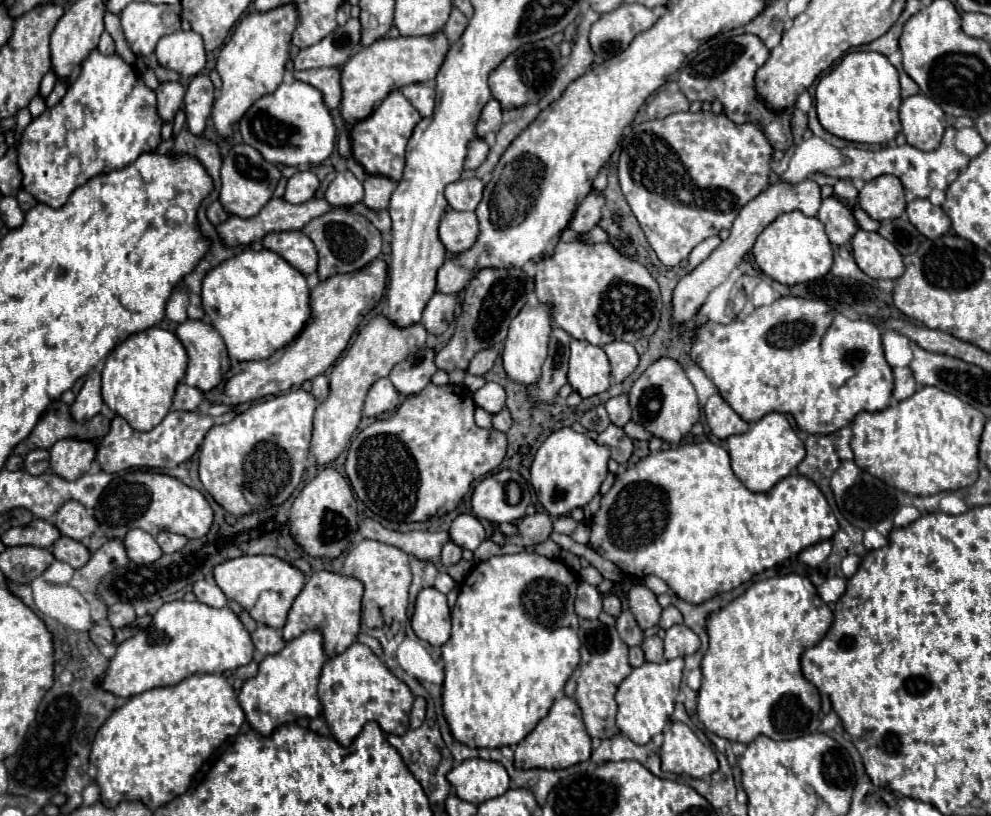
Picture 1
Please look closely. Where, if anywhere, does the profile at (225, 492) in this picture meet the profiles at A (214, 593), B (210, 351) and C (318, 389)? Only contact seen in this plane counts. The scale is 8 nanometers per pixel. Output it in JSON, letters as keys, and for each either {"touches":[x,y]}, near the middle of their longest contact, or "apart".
{"A":"apart","B":"apart","C":{"touches":[314,398]}}

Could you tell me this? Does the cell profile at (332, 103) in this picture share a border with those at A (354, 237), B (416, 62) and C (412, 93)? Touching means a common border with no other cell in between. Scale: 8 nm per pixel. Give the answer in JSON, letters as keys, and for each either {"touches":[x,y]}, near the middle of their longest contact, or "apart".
{"A":"apart","B":{"touches":[340,87]},"C":"apart"}

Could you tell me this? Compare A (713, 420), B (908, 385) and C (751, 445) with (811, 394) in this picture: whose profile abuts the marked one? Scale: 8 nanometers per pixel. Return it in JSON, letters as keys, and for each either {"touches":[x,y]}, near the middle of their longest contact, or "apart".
{"A":{"touches":[733,409]},"B":{"touches":[893,384]},"C":{"touches":[766,414]}}

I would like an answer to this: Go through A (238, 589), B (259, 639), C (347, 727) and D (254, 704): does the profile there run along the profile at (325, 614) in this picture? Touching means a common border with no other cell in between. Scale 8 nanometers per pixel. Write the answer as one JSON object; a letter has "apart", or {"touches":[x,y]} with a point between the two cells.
{"A":{"touches":[293,603]},"B":{"touches":[282,636]},"C":{"touches":[344,650]},"D":{"touches":[321,636]}}

